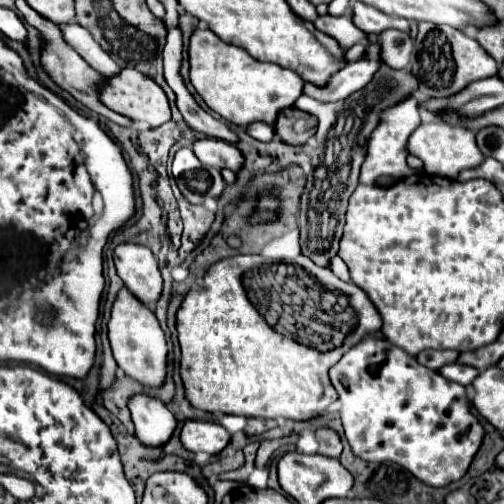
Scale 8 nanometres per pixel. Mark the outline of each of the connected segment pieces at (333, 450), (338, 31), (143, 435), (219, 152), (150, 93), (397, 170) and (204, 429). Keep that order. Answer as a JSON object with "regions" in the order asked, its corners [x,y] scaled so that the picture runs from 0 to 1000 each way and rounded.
{"regions":[[[[647,847],[643,851],[631,851],[627,855],[627,871],[635,879],[635,891],[631,891],[635,903],[663,907],[663,911],[675,907],[675,899],[679,899],[679,875],[675,875],[675,867],[671,867],[667,855],[647,851]]],[[[643,30],[643,34],[631,34],[623,42],[623,54],[655,73],[663,73],[679,97],[694,97],[698,89],[706,89],[710,81],[726,77],[726,69],[706,58],[698,50],[698,38],[694,34],[659,34],[659,30]]],[[[266,784],[254,812],[270,843],[270,867],[294,887],[321,887],[349,851],[349,827],[313,788]]],[[[405,272],[385,280],[381,288],[389,312],[397,319],[405,319],[405,327],[429,327],[433,335],[460,335],[472,339],[484,323],[480,304],[472,300],[472,292],[464,292],[460,284],[444,284],[437,276],[421,276],[421,272]]],[[[238,137],[230,149],[222,153],[206,153],[206,165],[198,169],[198,185],[194,196],[222,220],[274,240],[274,244],[290,244],[294,252],[317,252],[337,236],[337,208],[333,208],[333,192],[329,185],[286,145],[270,141],[270,137]]],[[[825,185],[810,188],[806,196],[790,200],[786,208],[762,216],[754,224],[754,244],[746,248],[746,256],[738,260],[734,268],[734,280],[730,280],[730,308],[718,323],[718,343],[714,343],[714,363],[722,367],[738,367],[754,347],[774,347],[800,355],[815,347],[831,345],[823,343],[829,337],[813,333],[806,327],[806,312],[810,312],[810,300],[806,300],[806,280],[813,272],[813,264],[833,248],[833,204],[829,204],[829,192]]],[[[369,835],[357,859],[357,871],[365,887],[381,899],[405,895],[405,899],[437,899],[456,879],[456,859],[417,835]]]]}

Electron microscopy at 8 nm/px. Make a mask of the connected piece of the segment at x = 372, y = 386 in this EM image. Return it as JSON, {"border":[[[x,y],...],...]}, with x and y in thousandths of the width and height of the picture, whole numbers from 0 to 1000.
{"border":[[[738,669],[702,685],[655,732],[655,752],[679,800],[683,863],[706,907],[790,919],[857,966],[881,966],[921,946],[960,851],[933,819],[917,764],[833,724],[821,704],[774,677]]]}

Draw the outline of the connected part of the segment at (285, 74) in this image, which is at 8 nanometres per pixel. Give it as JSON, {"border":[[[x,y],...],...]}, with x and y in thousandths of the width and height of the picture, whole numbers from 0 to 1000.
{"border":[[[393,54],[377,73],[373,93],[377,161],[389,185],[405,196],[413,216],[464,248],[496,248],[500,240],[524,240],[544,248],[552,224],[579,212],[599,188],[603,157],[579,137],[548,125],[524,125],[504,117],[488,97],[440,81],[413,54]]]}

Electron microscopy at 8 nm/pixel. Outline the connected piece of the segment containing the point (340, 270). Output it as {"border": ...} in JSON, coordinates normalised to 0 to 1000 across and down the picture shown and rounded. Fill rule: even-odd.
{"border":[[[671,508],[659,512],[659,518],[655,520],[657,538],[677,556],[687,560],[696,558],[690,530],[685,530],[683,518],[677,526],[677,514],[673,516],[671,512]]]}

